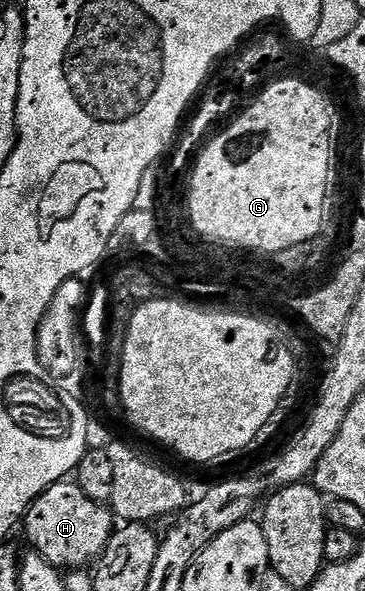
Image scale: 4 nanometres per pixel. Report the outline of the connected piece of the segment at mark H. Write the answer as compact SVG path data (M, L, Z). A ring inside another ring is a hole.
M74 481L52 485L26 511L24 528L34 542L33 550L43 555L59 569L86 569L101 556L110 536L116 530L116 519L111 508L97 503L84 493Z

